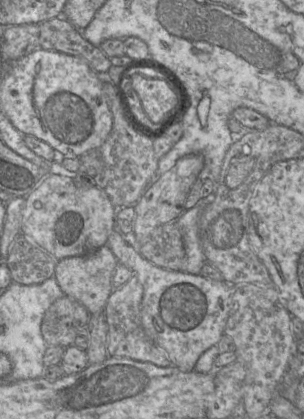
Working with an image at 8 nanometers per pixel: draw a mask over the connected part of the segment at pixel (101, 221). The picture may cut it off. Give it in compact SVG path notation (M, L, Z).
M49 173L39 185L25 197L25 206L21 217L21 233L36 245L47 251L57 261L80 256L107 245L110 233L115 229L116 208L101 188L94 186L81 189L74 182L74 175Z

